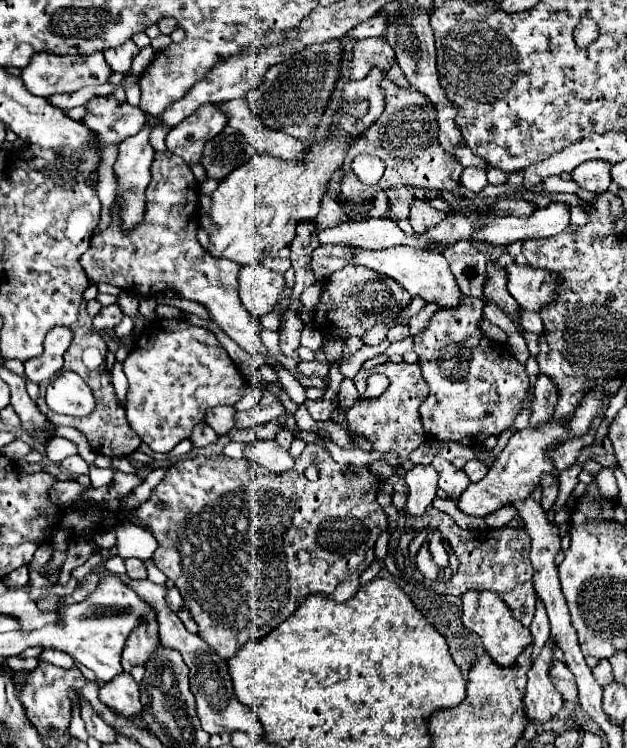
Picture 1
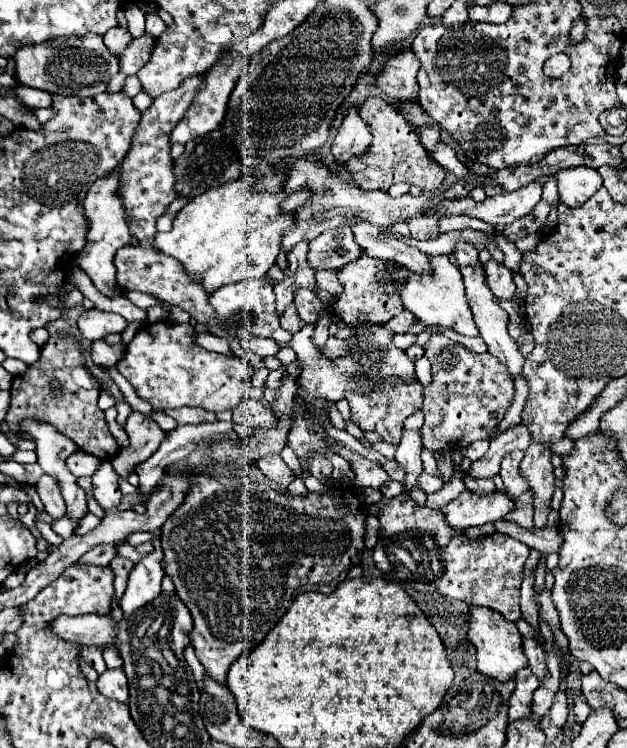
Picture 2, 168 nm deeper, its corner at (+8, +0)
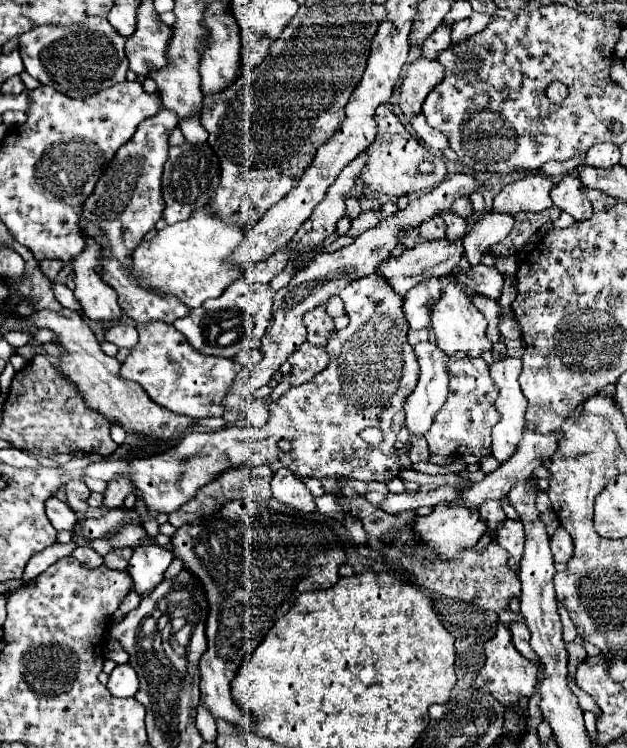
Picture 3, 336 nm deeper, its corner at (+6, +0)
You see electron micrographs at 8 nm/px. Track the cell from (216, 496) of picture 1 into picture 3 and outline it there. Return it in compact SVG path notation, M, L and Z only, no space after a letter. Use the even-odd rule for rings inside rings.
M234 499L224 503L218 511L204 515L192 523L186 523L176 529L170 537L172 555L182 559L184 569L192 573L192 577L202 585L208 617L206 617L206 639L208 649L200 659L200 693L210 709L212 717L226 719L238 727L254 731L254 719L234 703L230 697L230 683L236 675L238 665L262 643L272 625L286 615L286 611L294 605L296 597L314 589L330 589L338 581L338 569L348 561L344 543L338 541L336 531L330 523L304 519L302 515L286 515L286 513L270 513L268 509L254 507L252 501ZM262 513L270 517L270 523L262 523Z

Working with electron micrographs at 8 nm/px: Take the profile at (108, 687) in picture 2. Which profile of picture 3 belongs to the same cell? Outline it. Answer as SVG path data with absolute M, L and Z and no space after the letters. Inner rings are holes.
M130 663L116 665L116 669L108 677L108 685L106 687L114 697L132 697L134 691L138 689L138 677L132 671Z

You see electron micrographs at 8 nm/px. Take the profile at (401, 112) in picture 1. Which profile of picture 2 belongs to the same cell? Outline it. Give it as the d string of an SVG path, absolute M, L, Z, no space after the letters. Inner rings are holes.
M368 97L366 103L360 107L360 117L366 121L368 129L372 131L372 147L366 155L350 159L346 169L350 171L354 183L362 189L384 191L394 183L408 183L418 185L422 191L436 191L444 181L444 169L430 159L430 153L422 147L418 131L414 131L408 121L382 97Z

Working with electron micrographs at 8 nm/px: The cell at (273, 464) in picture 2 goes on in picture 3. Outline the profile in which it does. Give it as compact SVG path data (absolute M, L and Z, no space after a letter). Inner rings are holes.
M284 467L274 471L274 477L272 477L270 485L272 485L272 497L276 501L280 501L284 505L290 505L298 511L306 511L306 513L316 511L312 493L302 483L302 479L298 475L294 475L292 471L288 471Z

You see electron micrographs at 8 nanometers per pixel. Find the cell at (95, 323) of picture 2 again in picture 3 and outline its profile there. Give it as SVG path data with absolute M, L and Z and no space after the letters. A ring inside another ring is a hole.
M118 323L118 325L112 325L104 331L104 339L118 345L118 347L128 347L132 349L138 341L138 333L136 333L136 327L134 325L124 325L124 323Z

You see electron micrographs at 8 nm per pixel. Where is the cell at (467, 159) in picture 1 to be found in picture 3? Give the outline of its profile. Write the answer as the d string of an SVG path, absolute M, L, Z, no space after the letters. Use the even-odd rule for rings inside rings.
M418 57L416 61L410 63L402 79L398 97L398 105L408 121L412 121L420 113L426 95L438 83L438 79L442 79L442 65L438 61Z

